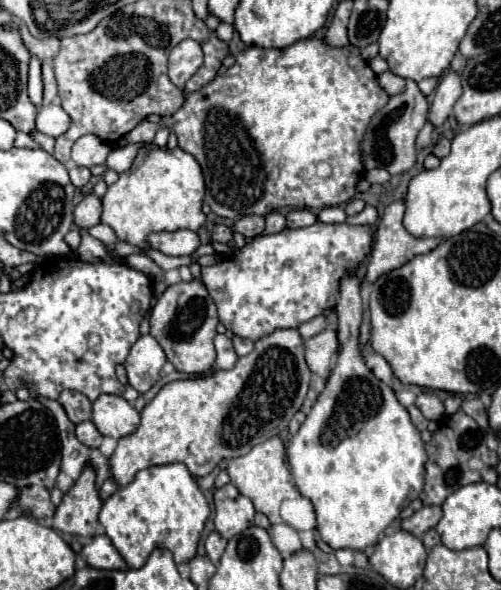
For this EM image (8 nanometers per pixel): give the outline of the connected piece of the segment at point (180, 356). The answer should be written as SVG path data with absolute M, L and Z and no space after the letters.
M197 279L185 283L169 285L167 291L161 295L157 305L151 311L151 335L159 341L163 347L167 361L175 365L177 371L189 373L189 375L203 375L207 373L215 363L215 349L213 349L213 337L215 327L219 323L215 303L209 297L205 285Z

